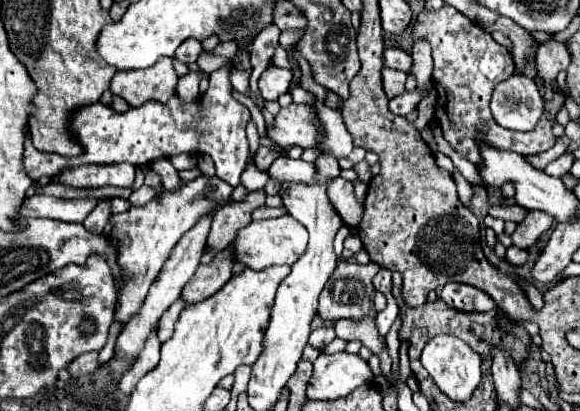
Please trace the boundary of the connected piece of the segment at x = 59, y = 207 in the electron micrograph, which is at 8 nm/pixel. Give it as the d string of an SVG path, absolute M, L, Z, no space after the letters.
M46 195L26 197L20 205L20 217L48 217L70 223L82 223L94 209L96 199L56 199Z

